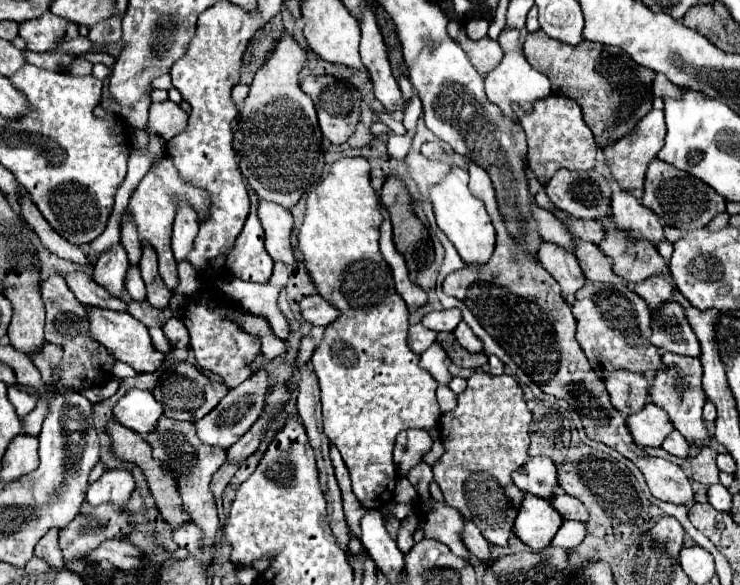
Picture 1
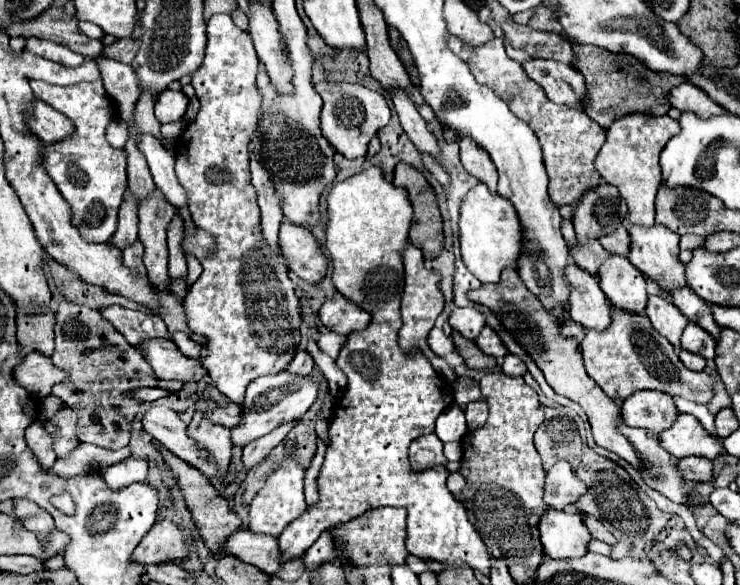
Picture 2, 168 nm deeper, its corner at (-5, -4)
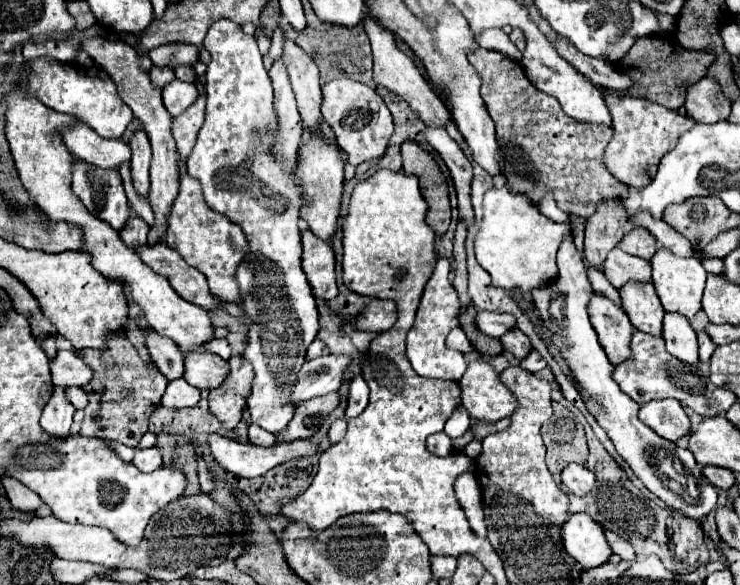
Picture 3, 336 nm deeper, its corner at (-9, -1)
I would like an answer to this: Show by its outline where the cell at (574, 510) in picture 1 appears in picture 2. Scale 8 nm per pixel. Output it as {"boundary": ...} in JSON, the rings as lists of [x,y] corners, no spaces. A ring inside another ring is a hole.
{"boundary":[[[583,514],[583,524],[587,526],[587,530],[591,532],[593,538],[597,538],[597,540],[601,540],[601,542],[605,542],[605,544],[615,544],[615,536],[603,526],[601,520],[595,520],[595,516]]]}

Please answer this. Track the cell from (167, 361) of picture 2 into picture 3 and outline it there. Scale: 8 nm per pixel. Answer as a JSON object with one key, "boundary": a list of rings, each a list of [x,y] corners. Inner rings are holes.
{"boundary":[[[195,351],[185,355],[183,379],[197,389],[217,389],[227,379],[229,365],[219,355],[209,351]]]}

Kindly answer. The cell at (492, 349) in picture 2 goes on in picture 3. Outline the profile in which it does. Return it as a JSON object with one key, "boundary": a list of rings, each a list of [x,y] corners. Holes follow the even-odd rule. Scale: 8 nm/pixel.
{"boundary":[[[511,329],[509,333],[505,333],[501,337],[501,343],[503,343],[505,351],[511,351],[519,361],[525,359],[529,355],[529,351],[531,351],[529,337],[523,331],[519,331],[519,329]]]}

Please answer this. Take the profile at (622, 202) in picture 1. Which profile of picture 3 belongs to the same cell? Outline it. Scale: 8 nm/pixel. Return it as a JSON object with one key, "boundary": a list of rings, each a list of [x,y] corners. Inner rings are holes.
{"boundary":[[[659,247],[655,257],[651,259],[651,267],[653,267],[653,285],[655,291],[665,307],[667,313],[679,313],[685,319],[693,319],[697,311],[701,311],[701,295],[703,295],[703,285],[705,285],[705,277],[707,271],[701,265],[701,257],[693,255],[693,257],[675,257],[671,251]]]}

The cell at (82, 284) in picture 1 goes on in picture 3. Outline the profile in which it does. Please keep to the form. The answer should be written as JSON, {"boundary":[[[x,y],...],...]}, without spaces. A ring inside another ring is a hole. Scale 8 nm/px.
{"boundary":[[[151,329],[151,331],[145,331],[145,345],[155,365],[169,381],[183,377],[183,353],[171,339],[161,337],[157,331]]]}

